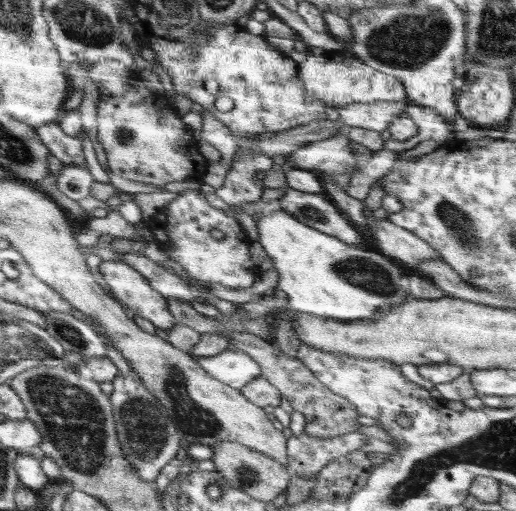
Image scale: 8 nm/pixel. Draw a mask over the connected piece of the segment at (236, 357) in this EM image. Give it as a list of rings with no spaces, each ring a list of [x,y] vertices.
[[[233,348],[210,358],[196,358],[195,361],[208,375],[238,390],[261,376],[257,362]]]

